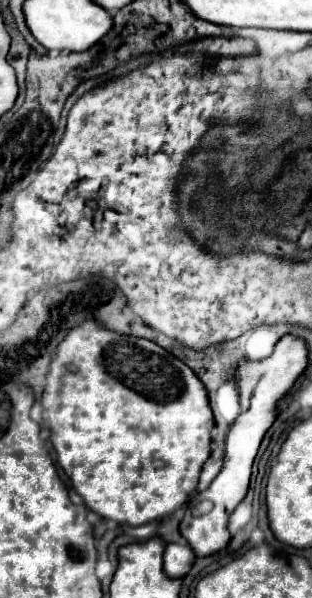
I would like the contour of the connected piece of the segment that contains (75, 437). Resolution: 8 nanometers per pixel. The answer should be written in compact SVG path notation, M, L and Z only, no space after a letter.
M94 321L82 323L80 327L72 329L66 335L66 339L58 345L58 355L50 365L50 373L46 379L42 407L44 407L44 425L50 429L50 441L54 445L56 455L58 455L60 467L70 477L72 487L84 499L86 507L90 511L98 513L102 519L114 521L118 525L130 525L130 527L138 527L138 525L146 525L146 523L154 523L154 521L164 521L174 511L186 507L190 493L196 491L198 479L200 479L200 469L202 469L204 461L210 457L212 429L216 425L210 403L208 403L208 393L206 393L206 387L202 385L202 381L194 375L194 371L188 365L184 365L180 359L170 355L166 349L162 349L154 341L118 335L118 333L104 329L102 325L98 325Z

